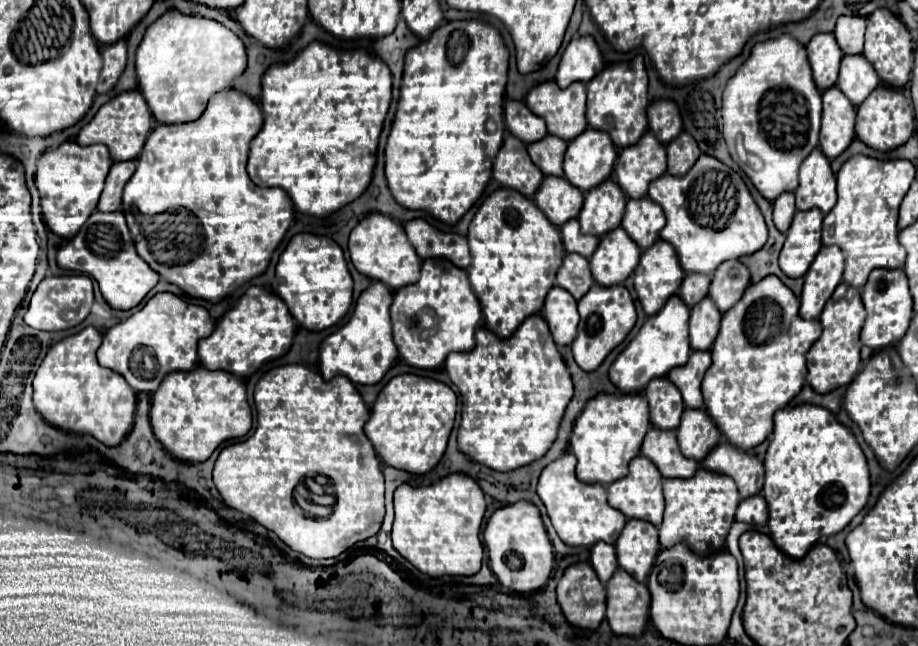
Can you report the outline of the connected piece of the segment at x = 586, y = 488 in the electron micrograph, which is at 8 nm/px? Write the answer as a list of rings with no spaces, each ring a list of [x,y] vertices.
[[[564,452],[560,458],[550,462],[538,482],[538,496],[544,502],[552,526],[556,528],[558,536],[568,546],[594,546],[596,542],[614,544],[622,526],[626,524],[626,516],[612,508],[606,502],[606,488],[602,484],[586,484],[580,482],[574,474],[576,458],[572,452]]]

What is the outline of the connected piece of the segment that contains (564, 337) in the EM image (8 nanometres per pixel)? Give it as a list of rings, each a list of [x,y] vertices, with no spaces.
[[[554,286],[546,296],[542,316],[548,322],[554,342],[558,346],[570,346],[574,342],[578,334],[580,316],[576,310],[576,300],[570,292],[562,290],[560,286]]]

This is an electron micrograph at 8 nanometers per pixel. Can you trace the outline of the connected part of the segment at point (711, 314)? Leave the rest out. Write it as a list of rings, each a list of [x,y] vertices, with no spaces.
[[[706,296],[690,310],[690,346],[692,350],[710,350],[720,330],[720,310]]]

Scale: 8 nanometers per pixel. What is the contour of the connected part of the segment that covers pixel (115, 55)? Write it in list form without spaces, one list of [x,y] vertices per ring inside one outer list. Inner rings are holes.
[[[118,40],[110,46],[104,46],[102,50],[104,58],[104,68],[100,72],[100,82],[98,82],[98,94],[104,94],[112,90],[112,86],[118,82],[124,66],[126,66],[126,42]]]

